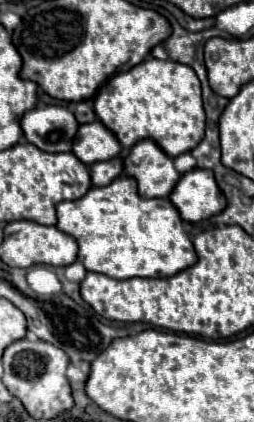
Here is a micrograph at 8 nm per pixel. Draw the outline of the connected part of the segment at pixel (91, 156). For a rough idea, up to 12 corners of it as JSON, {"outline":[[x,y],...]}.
{"outline":[[96,120],[80,126],[72,152],[80,162],[116,158],[122,146]]}

